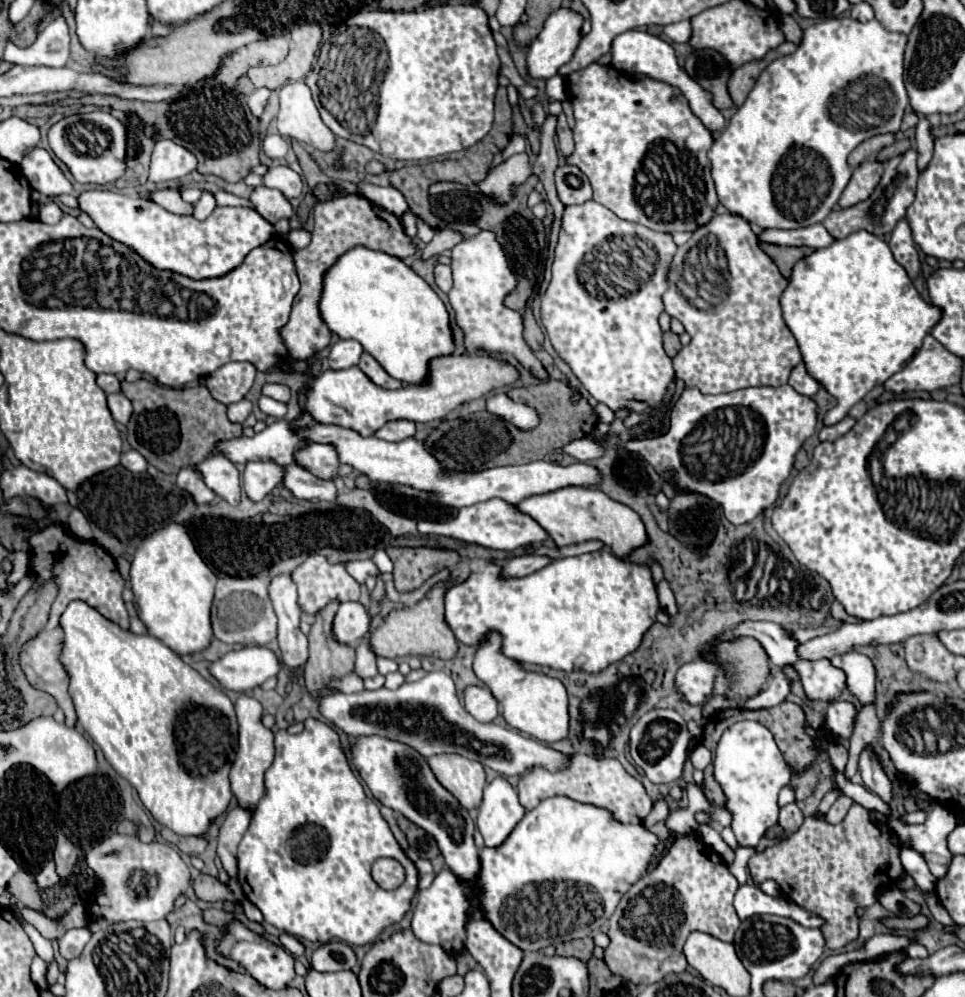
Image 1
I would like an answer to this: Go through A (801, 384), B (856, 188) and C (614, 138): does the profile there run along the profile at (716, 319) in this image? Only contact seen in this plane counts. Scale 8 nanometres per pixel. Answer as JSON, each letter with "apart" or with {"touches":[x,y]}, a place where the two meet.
{"A":{"touches":[792,370]},"B":"apart","C":{"touches":[704,224]}}

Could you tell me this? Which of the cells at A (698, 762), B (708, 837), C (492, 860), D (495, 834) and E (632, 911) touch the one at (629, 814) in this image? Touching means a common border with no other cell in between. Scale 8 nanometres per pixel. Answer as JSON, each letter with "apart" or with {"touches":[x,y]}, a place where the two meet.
{"A":"apart","B":"apart","C":{"touches":[587,803]},"D":{"touches":[518,798]},"E":"apart"}

